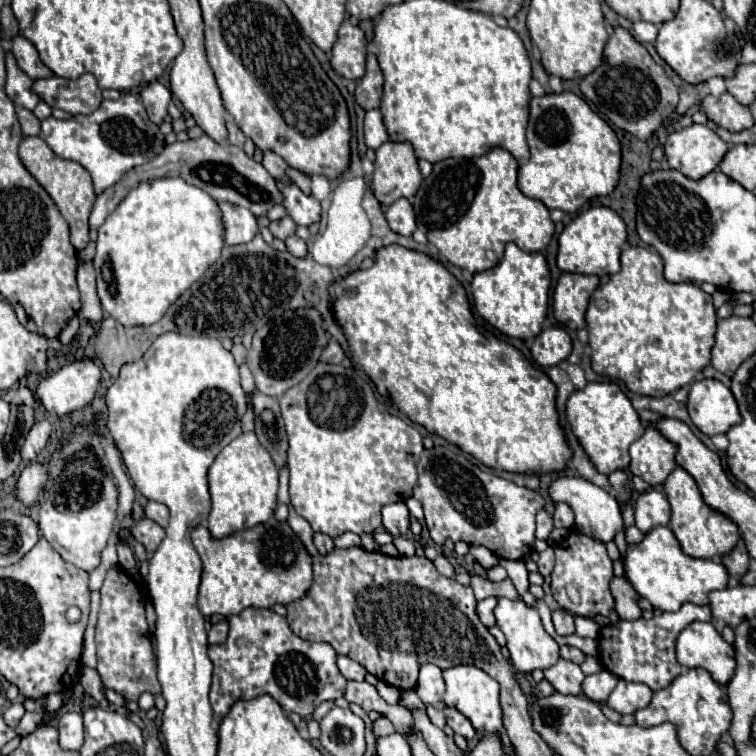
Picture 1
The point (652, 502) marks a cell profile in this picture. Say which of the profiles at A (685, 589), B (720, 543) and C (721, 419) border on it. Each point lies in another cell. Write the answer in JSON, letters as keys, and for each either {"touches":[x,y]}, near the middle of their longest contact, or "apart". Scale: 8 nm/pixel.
{"A":{"touches":[654,527]},"B":{"touches":[668,503]},"C":"apart"}

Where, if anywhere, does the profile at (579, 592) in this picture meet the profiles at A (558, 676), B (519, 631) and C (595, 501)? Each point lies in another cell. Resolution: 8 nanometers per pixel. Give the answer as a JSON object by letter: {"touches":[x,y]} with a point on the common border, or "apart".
{"A":"apart","B":"apart","C":{"touches":[588,535]}}

